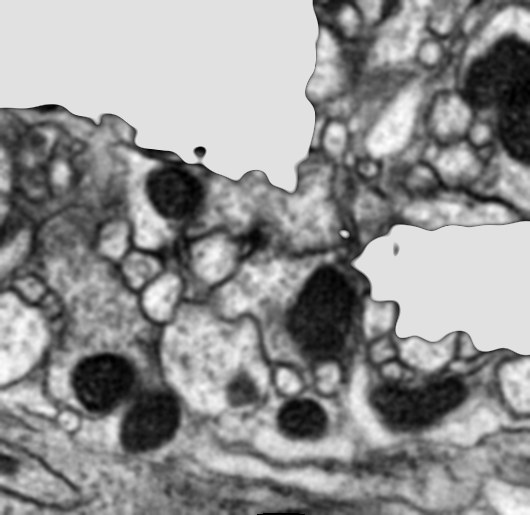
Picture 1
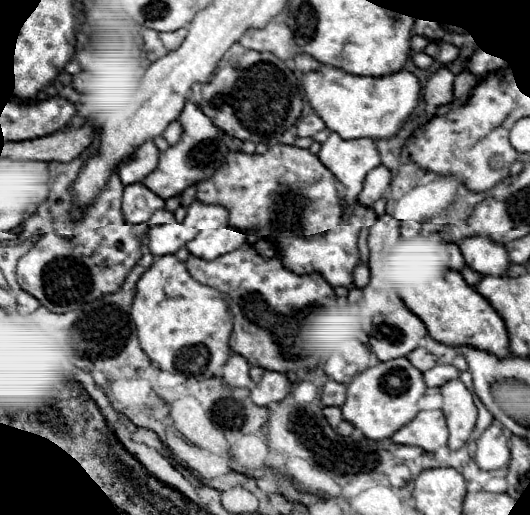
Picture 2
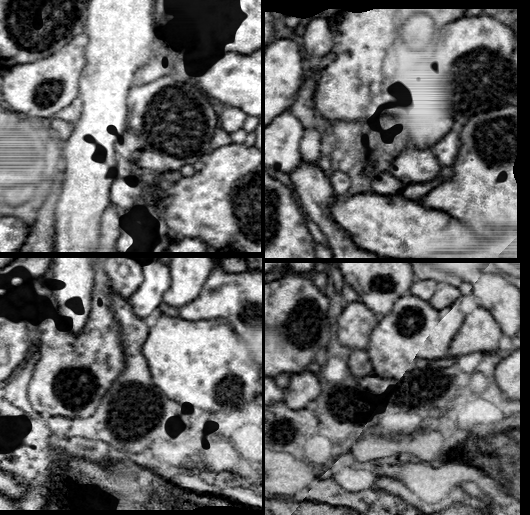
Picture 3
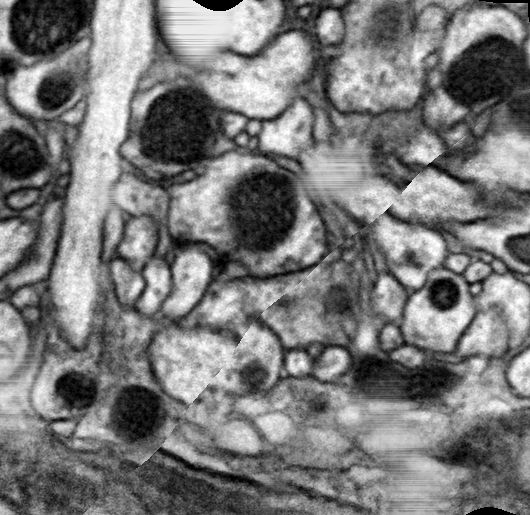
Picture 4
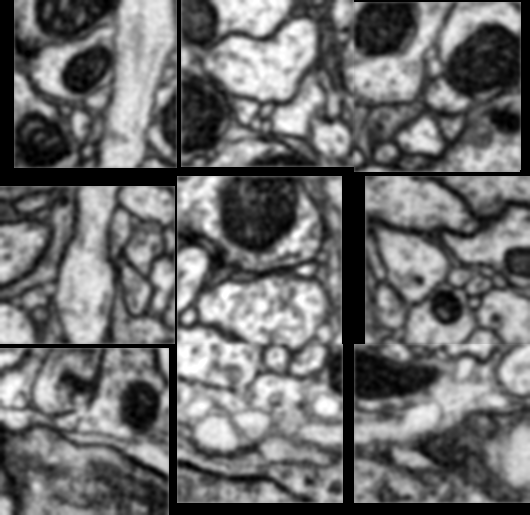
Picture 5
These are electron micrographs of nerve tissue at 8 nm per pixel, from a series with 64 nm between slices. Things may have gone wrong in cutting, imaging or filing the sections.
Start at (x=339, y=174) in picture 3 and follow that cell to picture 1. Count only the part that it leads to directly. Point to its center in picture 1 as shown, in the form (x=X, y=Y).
(x=366, y=169)

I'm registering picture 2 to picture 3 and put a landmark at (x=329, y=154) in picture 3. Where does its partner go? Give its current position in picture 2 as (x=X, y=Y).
(x=390, y=194)

